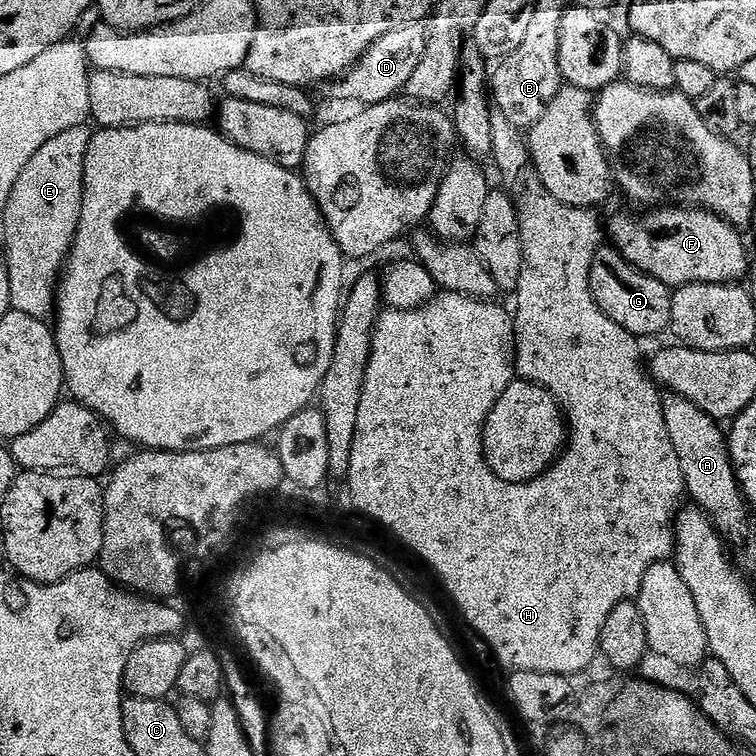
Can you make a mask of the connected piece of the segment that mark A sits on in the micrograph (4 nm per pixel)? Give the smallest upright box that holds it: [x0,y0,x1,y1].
[663,394,750,545]

